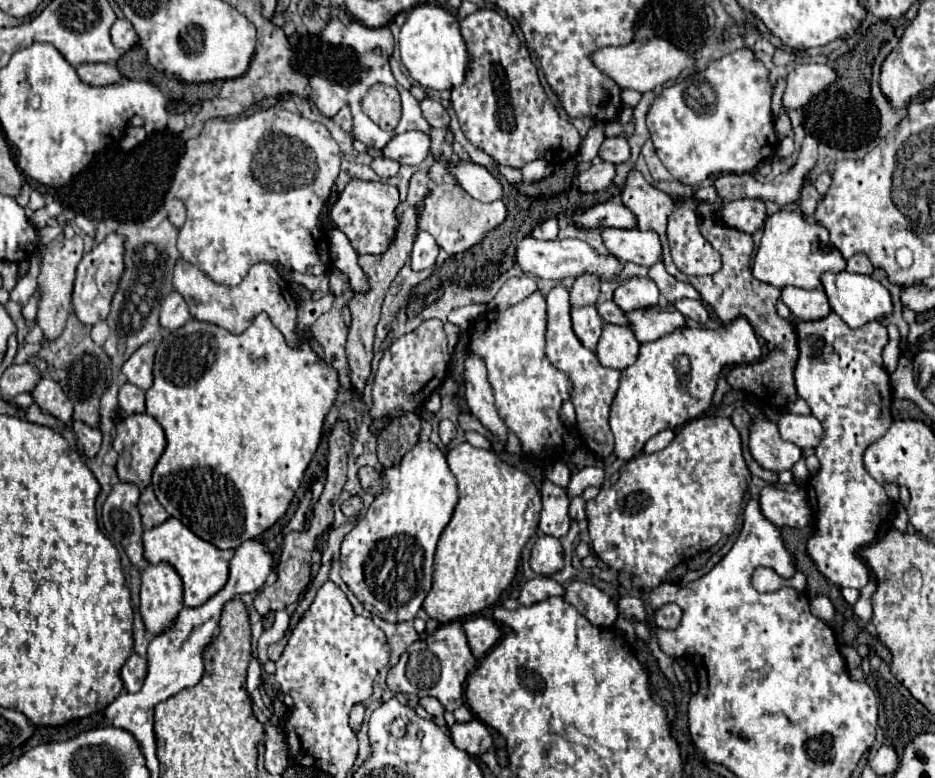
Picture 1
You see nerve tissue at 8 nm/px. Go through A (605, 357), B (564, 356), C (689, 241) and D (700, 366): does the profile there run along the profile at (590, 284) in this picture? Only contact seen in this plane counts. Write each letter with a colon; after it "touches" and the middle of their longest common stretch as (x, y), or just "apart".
A: apart
B: touches (569, 298)
C: apart
D: apart

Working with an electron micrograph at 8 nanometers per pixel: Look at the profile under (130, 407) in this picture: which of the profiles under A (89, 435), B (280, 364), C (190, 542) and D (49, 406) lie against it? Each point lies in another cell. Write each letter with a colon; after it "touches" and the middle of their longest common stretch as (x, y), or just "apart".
A: apart
B: touches (144, 401)
C: apart
D: apart

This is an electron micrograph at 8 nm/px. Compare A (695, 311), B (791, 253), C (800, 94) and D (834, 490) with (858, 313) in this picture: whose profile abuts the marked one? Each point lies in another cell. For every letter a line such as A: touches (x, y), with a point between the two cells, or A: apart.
A: apart
B: touches (829, 271)
C: apart
D: touches (847, 324)

